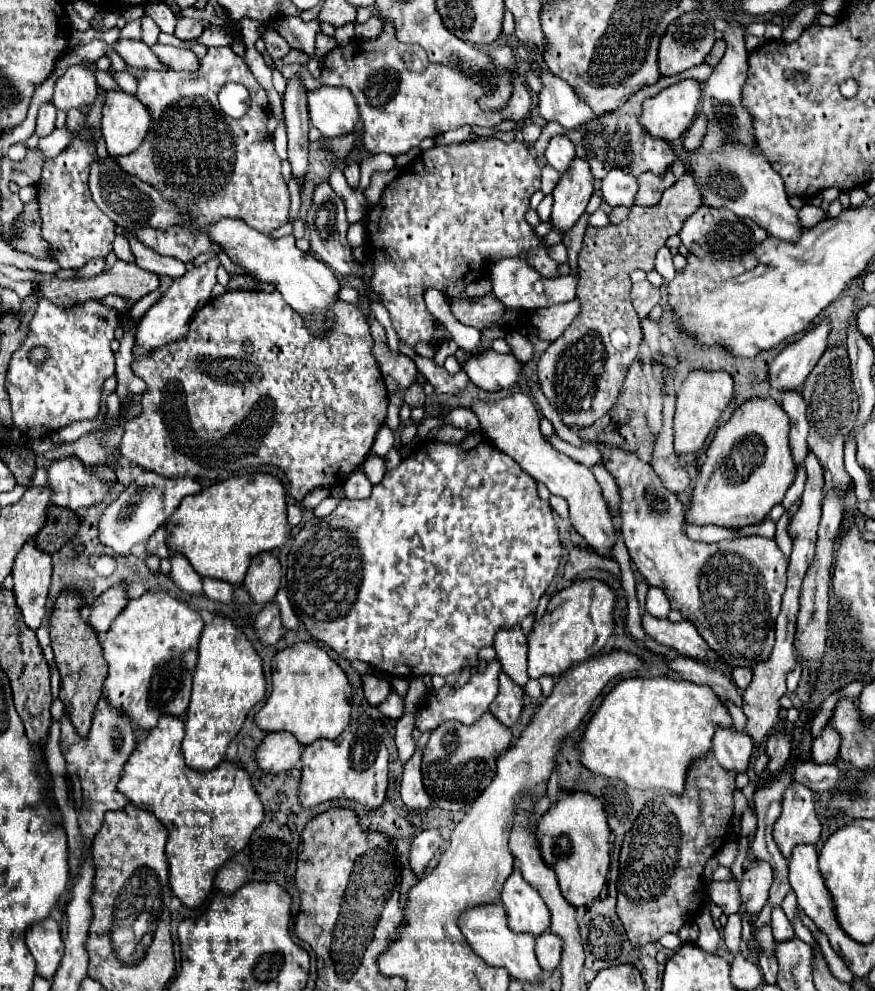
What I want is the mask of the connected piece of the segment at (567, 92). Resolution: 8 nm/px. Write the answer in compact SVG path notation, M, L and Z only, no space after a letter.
M542 68L540 78L544 82L544 88L540 92L538 110L546 120L554 120L568 130L578 130L584 124L598 120L592 108L586 106L586 102L582 102L574 90L550 70Z

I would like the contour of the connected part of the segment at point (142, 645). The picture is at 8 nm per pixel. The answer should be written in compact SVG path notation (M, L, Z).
M144 592L140 598L130 600L122 614L112 622L110 630L102 636L102 650L108 662L108 678L104 682L104 696L112 706L128 714L142 728L152 728L162 714L180 716L190 702L192 676L198 660L198 638L204 630L204 620L198 610L192 610L184 600L172 598L168 592Z

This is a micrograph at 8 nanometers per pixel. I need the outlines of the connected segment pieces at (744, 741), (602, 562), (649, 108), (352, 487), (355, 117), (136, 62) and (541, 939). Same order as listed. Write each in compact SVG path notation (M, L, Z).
M734 728L732 730L716 730L714 742L712 742L714 758L724 770L732 770L736 774L744 774L750 766L754 742L748 734L740 734Z
M574 548L568 554L568 562L566 562L566 572L564 578L566 580L574 580L578 574L582 574L588 568L604 568L612 574L618 574L618 564L612 558L604 558L600 554L596 554L594 550L582 550L582 548Z
M688 78L664 88L642 106L642 126L656 138L678 140L694 122L702 96L702 84Z
M358 468L356 472L350 474L348 482L344 484L344 490L346 490L346 498L350 498L350 500L368 498L368 496L370 496L370 490L372 490L372 484L370 484L370 480L366 478L366 474Z
M320 86L318 90L308 92L308 110L310 124L326 138L338 138L354 132L360 120L356 100L346 88Z
M122 40L116 46L116 52L126 60L128 66L142 68L142 70L170 70L168 64L164 64L154 52L144 44L144 42L134 42L134 40Z
M546 930L536 938L536 958L544 968L544 972L552 972L556 966L560 966L562 946L564 940L558 934L552 934L550 930Z

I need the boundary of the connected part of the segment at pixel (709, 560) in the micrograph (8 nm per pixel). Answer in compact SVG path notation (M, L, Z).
M600 444L604 454L604 466L614 476L620 486L620 516L622 516L622 536L628 548L630 558L634 560L640 574L646 578L650 586L662 588L672 604L672 610L678 610L686 620L690 620L700 636L708 642L708 646L722 656L722 660L730 666L748 666L754 668L758 662L770 656L774 646L774 622L780 612L782 590L786 588L786 568L788 560L778 548L774 538L764 536L742 536L734 540L722 540L714 544L696 542L686 534L686 506L678 500L678 496L668 490L662 478L654 472L654 468L632 452L624 452L612 446Z

